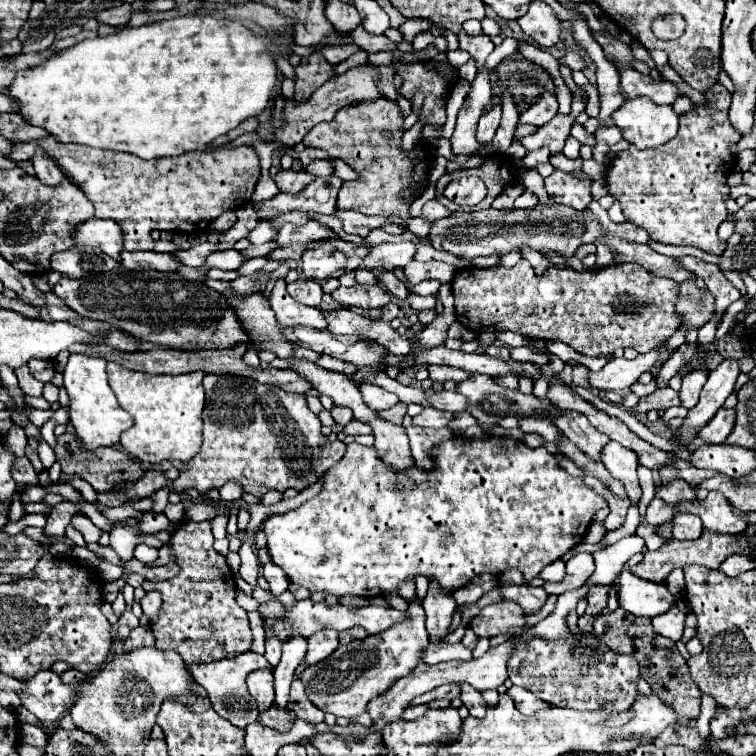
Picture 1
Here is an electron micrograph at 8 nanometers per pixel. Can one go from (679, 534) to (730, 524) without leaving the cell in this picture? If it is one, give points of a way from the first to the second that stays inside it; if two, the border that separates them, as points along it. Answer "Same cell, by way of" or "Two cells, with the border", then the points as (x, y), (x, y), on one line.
Two cells, with the border (672, 519), (677, 518), (679, 515), (682, 514), (695, 514), (695, 517), (701, 518), (702, 524), (704, 525), (705, 529)

